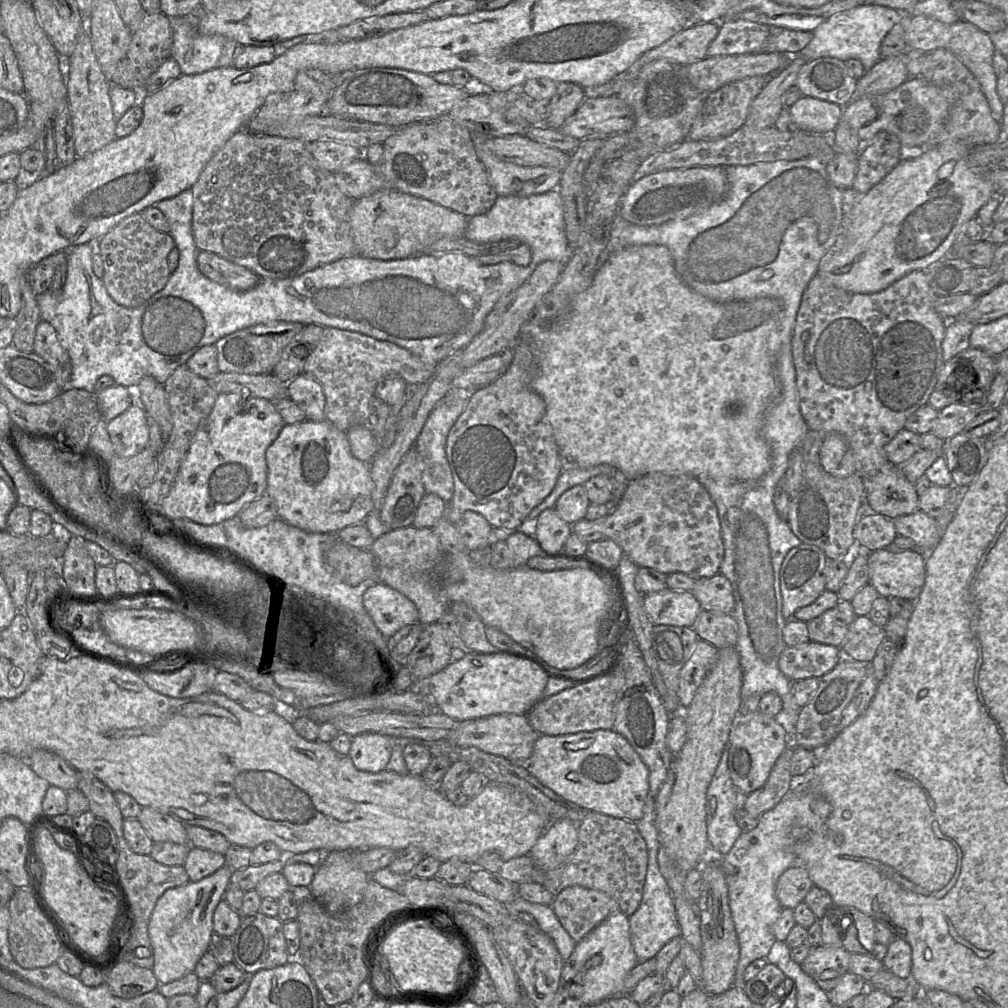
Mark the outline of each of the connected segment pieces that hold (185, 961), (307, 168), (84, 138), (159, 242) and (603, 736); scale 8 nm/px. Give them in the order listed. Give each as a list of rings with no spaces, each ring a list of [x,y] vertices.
[[[227,864],[197,881],[167,889],[152,912],[148,932],[154,952],[153,972],[159,984],[166,984],[194,972],[196,964],[209,949],[213,916],[230,886],[234,870]]]
[[[245,129],[232,135],[226,144],[212,157],[196,183],[191,187],[193,191],[192,230],[195,244],[199,251],[210,251],[217,254],[235,264],[252,270],[261,278],[276,279],[295,277],[321,265],[357,255],[357,248],[349,221],[349,212],[355,199],[341,192],[336,184],[334,173],[324,170],[318,165],[310,151],[309,144],[299,139],[261,135],[251,133]]]
[[[88,17],[86,18],[85,29],[79,35],[76,47],[66,63],[67,101],[71,114],[75,152],[77,157],[85,157],[97,150],[100,150],[116,139],[115,129],[117,121],[114,118],[110,98],[110,88],[112,83],[103,73],[93,52],[91,39],[87,32],[87,19]]]
[[[142,213],[121,220],[99,239],[105,267],[102,280],[111,298],[122,306],[134,308],[162,290],[172,274],[168,256],[175,247],[172,235],[155,229]]]
[[[614,730],[540,735],[527,770],[539,782],[579,808],[637,822],[649,794],[649,771],[628,740]]]

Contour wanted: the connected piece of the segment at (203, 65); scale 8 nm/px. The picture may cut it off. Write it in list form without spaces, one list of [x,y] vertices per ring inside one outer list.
[[[196,15],[170,18],[173,30],[170,56],[185,75],[200,74],[218,67],[227,41],[222,35],[201,34],[196,28]]]

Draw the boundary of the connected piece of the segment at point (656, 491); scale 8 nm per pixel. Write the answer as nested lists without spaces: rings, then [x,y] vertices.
[[[652,472],[630,480],[624,495],[617,503],[612,504],[612,509],[607,515],[595,520],[588,520],[586,518],[578,520],[572,524],[572,532],[587,543],[600,539],[612,539],[621,547],[624,555],[627,555],[638,567],[652,568],[663,574],[680,572],[689,575],[696,580],[711,577],[719,573],[724,557],[724,544],[716,505],[702,482],[698,478],[686,474],[669,475],[662,472]]]

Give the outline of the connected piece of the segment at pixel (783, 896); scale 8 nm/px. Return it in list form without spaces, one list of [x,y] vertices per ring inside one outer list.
[[[801,864],[788,868],[778,879],[775,893],[783,908],[794,909],[804,901],[814,886],[807,869]]]

